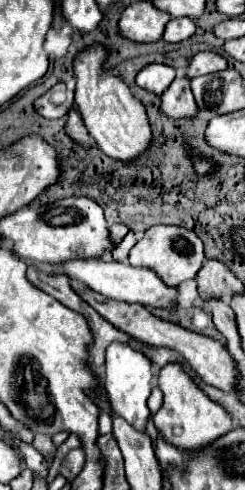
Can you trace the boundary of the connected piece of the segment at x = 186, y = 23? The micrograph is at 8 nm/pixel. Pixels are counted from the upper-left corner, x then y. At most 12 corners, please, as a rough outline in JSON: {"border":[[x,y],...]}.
{"border":[[192,18],[166,24],[162,38],[170,44],[188,40],[194,32]]}

